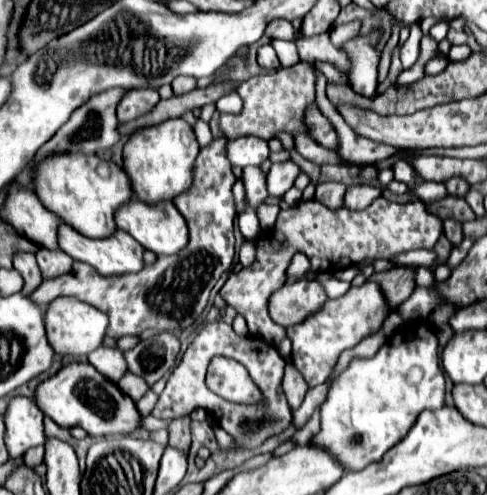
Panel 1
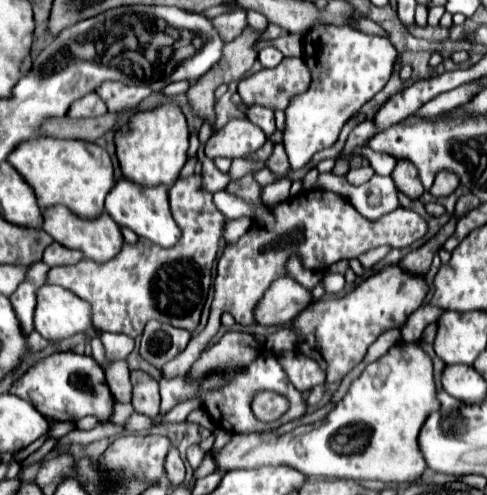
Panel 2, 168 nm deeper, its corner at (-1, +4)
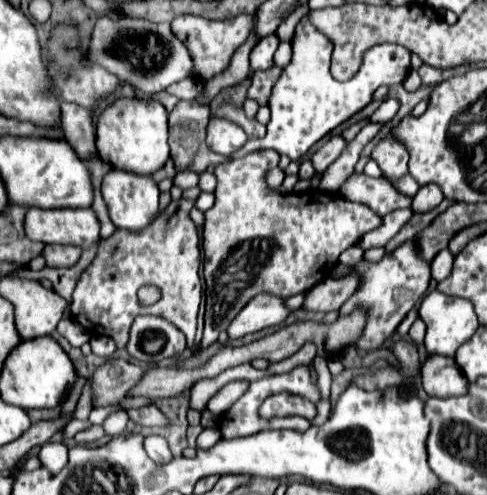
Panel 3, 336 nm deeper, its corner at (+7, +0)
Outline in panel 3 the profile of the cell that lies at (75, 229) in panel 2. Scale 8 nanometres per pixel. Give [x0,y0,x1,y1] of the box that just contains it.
[24,208,100,250]

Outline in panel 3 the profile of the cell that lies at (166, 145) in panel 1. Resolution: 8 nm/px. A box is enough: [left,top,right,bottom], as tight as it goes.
[96,98,170,176]

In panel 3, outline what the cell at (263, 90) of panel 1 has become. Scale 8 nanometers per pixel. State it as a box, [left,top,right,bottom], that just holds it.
[246,66,282,106]

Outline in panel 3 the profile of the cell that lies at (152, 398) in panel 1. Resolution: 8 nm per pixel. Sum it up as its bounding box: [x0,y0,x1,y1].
[74,424,106,444]

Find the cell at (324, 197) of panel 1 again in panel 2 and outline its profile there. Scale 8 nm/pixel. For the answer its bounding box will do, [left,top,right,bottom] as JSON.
[346,165,374,186]

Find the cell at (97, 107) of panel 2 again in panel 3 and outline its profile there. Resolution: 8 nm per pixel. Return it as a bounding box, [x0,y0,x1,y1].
[60,102,97,160]

